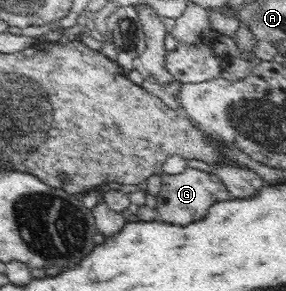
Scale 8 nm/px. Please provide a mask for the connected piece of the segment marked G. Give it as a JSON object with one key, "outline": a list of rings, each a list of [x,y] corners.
{"outline":[[[189,167],[181,174],[162,173],[160,176],[162,176],[163,185],[159,195],[156,196],[156,213],[162,221],[172,225],[188,225],[192,221],[204,219],[210,205],[214,205],[216,201],[226,201],[226,197],[231,195],[224,183],[218,179],[218,176],[195,168]]]}

